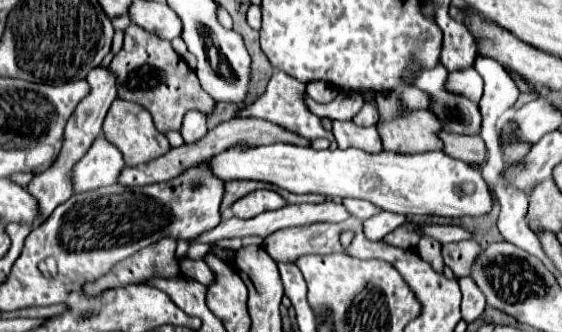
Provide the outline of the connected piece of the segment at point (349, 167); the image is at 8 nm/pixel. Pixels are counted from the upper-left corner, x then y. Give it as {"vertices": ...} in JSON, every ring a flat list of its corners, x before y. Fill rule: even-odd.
{"vertices":[[288,143,260,145,260,147,234,147,222,151,206,161,216,179,256,179,282,187,290,193,320,193,326,197,356,197,366,199,382,211,412,215,484,215,492,209,492,197,480,171,468,163,448,157,442,151,426,153,366,153,362,149,336,149,318,151,312,147,298,147]]}

